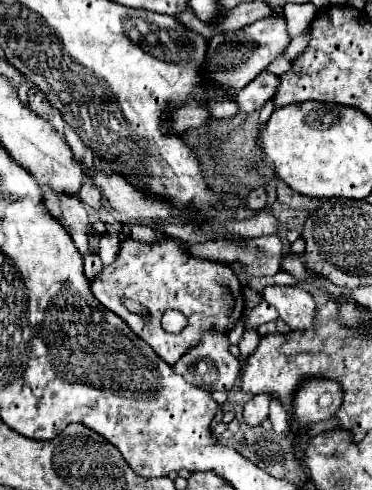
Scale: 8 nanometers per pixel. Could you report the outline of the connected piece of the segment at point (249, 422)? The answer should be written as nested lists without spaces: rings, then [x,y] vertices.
[[[268,395],[252,397],[248,403],[244,403],[242,423],[246,427],[260,427],[262,421],[268,419],[268,407],[270,407],[270,397]]]

